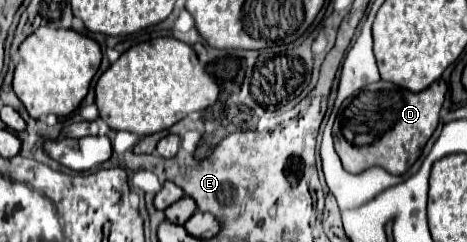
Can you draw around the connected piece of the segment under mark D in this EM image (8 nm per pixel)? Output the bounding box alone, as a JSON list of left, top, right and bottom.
[332,80,448,174]

